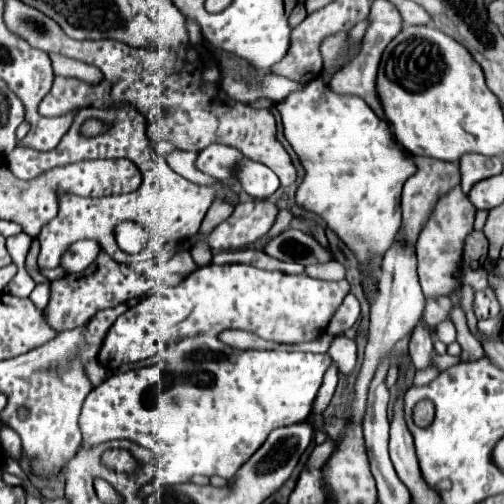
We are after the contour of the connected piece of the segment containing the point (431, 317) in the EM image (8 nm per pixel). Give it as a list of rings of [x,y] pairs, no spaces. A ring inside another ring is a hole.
[[[450,298],[428,300],[426,308],[424,308],[424,320],[430,328],[436,328],[440,322],[450,320],[450,310],[452,310],[452,300]]]

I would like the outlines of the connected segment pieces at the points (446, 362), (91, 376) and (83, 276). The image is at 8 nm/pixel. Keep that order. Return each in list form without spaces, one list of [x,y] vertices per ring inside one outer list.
[[[434,354],[434,356],[432,356],[432,366],[442,372],[442,370],[448,370],[450,366],[458,364],[458,360],[460,360],[460,358],[454,358],[454,356],[438,356],[438,354]]]
[[[92,360],[92,362],[86,362],[86,366],[84,366],[84,372],[86,372],[86,376],[88,376],[88,380],[92,380],[92,386],[98,386],[102,380],[107,380],[109,377],[106,368],[100,364],[100,362],[96,362],[96,360]]]
[[[100,252],[96,260],[78,274],[66,274],[50,284],[50,302],[44,310],[48,326],[54,330],[72,330],[84,326],[98,310],[106,310],[118,304],[124,304],[132,298],[140,298],[154,286],[154,281],[146,276],[136,274],[128,264],[118,264],[108,254]]]

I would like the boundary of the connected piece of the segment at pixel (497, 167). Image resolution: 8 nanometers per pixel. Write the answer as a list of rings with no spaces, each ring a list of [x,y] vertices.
[[[464,154],[460,158],[462,190],[468,192],[476,182],[502,172],[502,158],[480,158],[480,154]]]

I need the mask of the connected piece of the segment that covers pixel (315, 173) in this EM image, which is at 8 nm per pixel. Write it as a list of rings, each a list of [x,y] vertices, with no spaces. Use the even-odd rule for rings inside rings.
[[[322,78],[308,82],[304,90],[290,94],[286,100],[276,104],[276,108],[282,116],[284,136],[306,170],[304,180],[294,196],[296,204],[318,214],[328,228],[334,230],[346,246],[350,246],[362,266],[362,272],[370,278],[374,268],[378,268],[376,262],[380,262],[388,246],[392,246],[400,230],[400,192],[404,182],[416,172],[416,164],[412,162],[414,156],[404,152],[400,144],[392,142],[392,134],[388,134],[388,122],[376,118],[372,108],[362,98],[340,96],[332,92]]]

